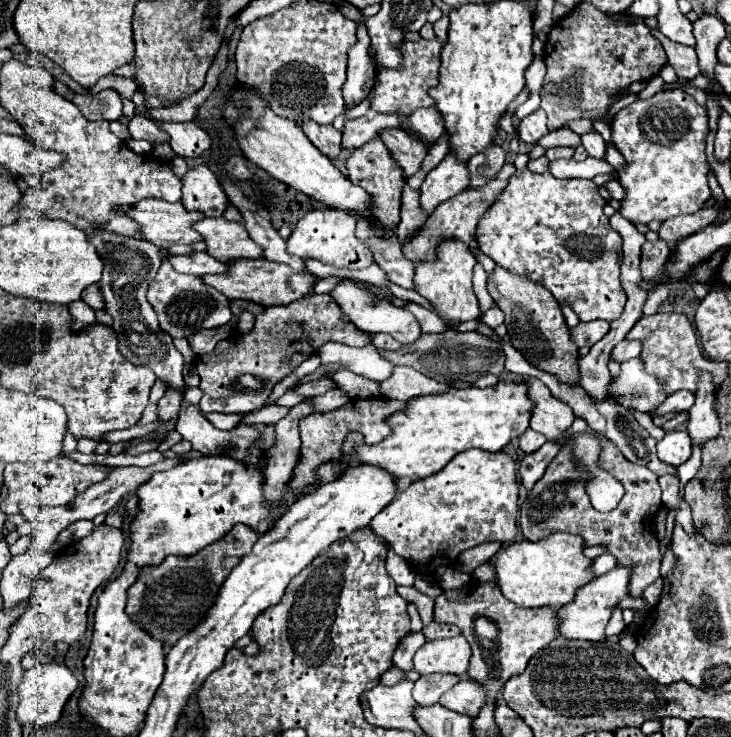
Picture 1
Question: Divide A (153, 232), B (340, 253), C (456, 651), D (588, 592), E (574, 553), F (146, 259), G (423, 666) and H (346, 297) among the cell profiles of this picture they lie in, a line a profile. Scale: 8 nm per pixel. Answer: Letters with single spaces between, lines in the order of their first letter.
A
B
C G
D
E
F
H

